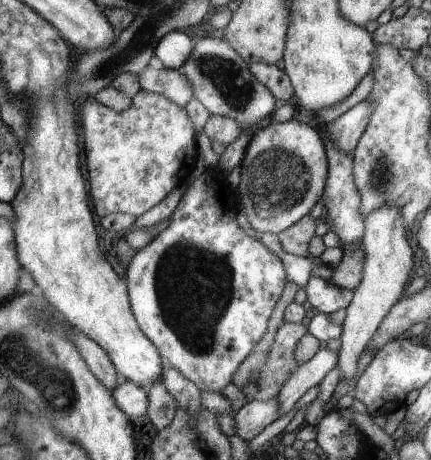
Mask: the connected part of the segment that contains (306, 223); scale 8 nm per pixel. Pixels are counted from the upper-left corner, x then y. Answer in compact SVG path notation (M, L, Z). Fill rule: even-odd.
M307 215L300 219L294 226L278 233L279 240L284 252L293 253L302 257L308 257L308 249L312 238L316 237L314 231L318 224L322 223L322 217L319 219Z

